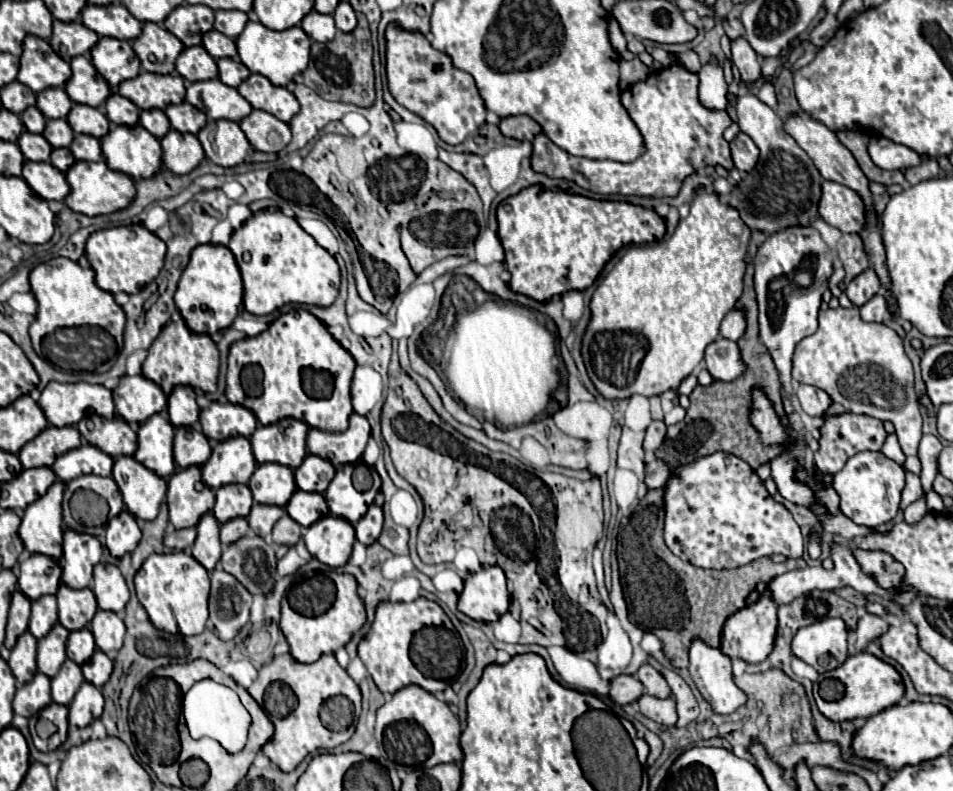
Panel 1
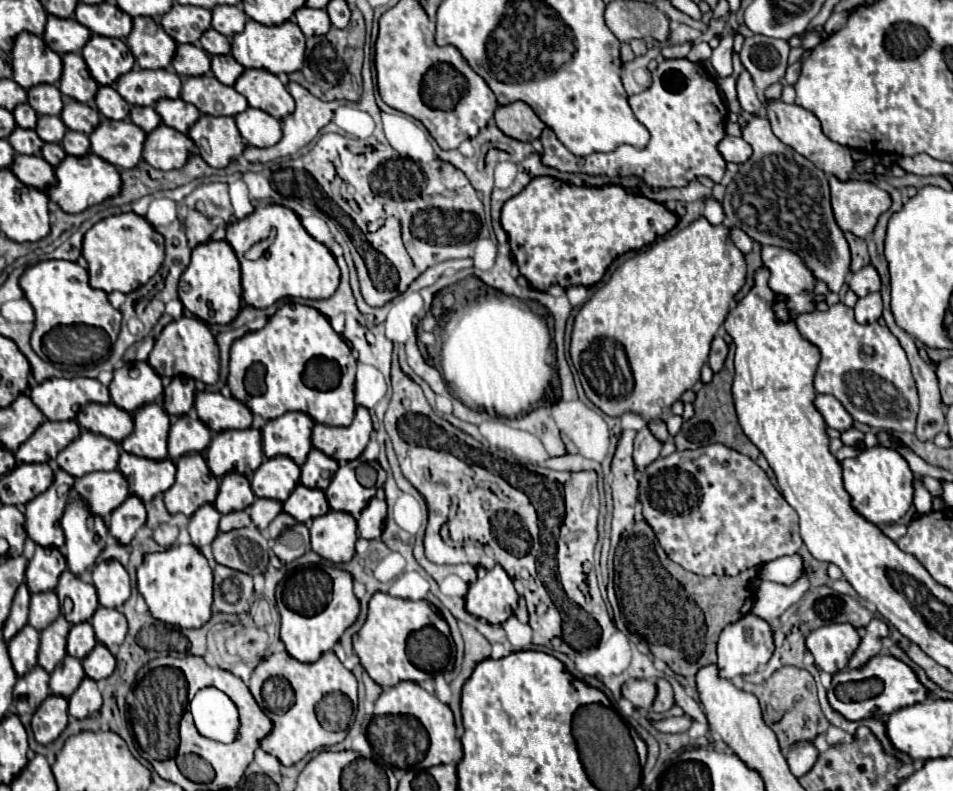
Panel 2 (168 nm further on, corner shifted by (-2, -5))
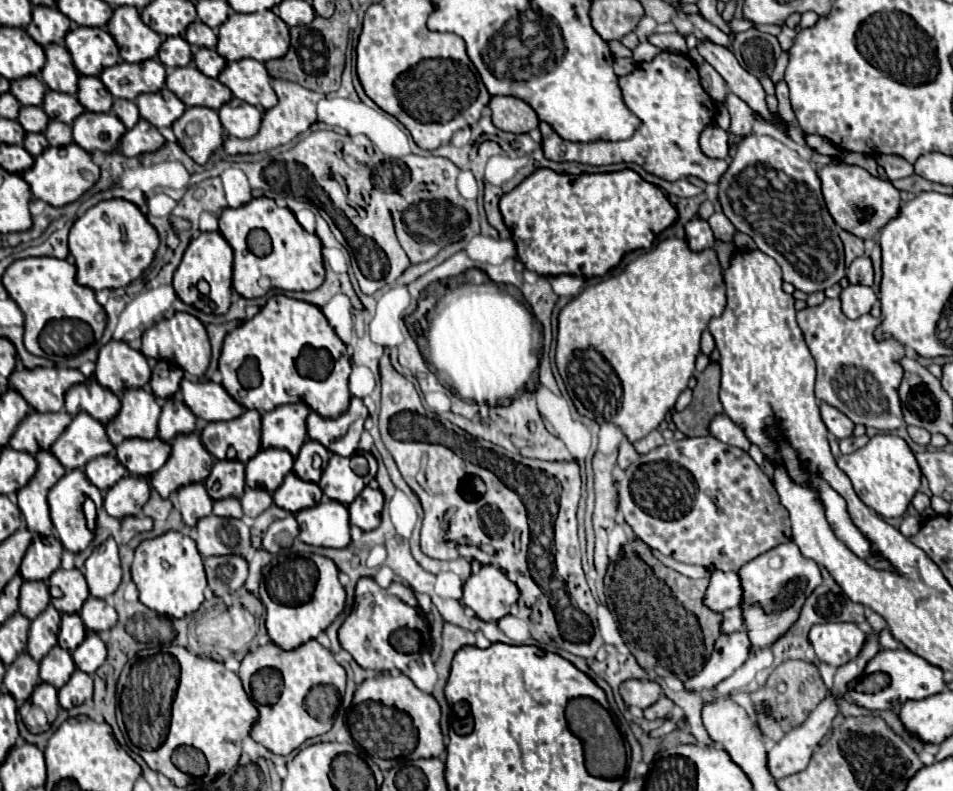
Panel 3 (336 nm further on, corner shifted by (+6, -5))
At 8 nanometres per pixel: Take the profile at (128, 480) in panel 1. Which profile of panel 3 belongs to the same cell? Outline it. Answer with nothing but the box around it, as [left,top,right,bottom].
[115,438,171,478]

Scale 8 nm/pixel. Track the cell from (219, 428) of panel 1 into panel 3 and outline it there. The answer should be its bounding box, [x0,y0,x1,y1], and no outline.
[181,382,243,422]

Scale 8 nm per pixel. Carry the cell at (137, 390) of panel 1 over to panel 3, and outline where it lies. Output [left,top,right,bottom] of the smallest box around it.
[95,340,151,394]

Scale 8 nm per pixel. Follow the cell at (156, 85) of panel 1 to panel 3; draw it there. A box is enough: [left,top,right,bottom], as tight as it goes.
[101,60,167,100]

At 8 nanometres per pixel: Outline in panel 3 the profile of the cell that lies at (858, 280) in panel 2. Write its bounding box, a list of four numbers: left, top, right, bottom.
[847,256,873,286]

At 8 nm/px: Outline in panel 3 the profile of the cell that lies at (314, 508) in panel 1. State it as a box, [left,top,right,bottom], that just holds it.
[273,472,323,514]

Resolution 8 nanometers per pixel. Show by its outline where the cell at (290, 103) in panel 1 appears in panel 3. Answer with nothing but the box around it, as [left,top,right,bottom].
[217,58,277,110]

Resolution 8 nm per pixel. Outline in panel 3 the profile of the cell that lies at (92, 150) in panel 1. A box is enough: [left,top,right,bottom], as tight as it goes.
[45,122,73,146]

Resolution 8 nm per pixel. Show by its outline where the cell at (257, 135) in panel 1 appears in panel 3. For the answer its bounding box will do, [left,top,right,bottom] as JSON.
[219,98,263,138]

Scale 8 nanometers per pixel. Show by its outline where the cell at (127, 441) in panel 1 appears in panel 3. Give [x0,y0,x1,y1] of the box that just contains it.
[65,378,121,424]

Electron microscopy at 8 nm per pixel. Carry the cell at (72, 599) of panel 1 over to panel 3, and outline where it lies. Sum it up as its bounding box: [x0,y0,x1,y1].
[49,568,89,614]

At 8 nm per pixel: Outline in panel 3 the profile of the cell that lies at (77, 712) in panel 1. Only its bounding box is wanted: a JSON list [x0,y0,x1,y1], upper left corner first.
[57,670,93,710]

